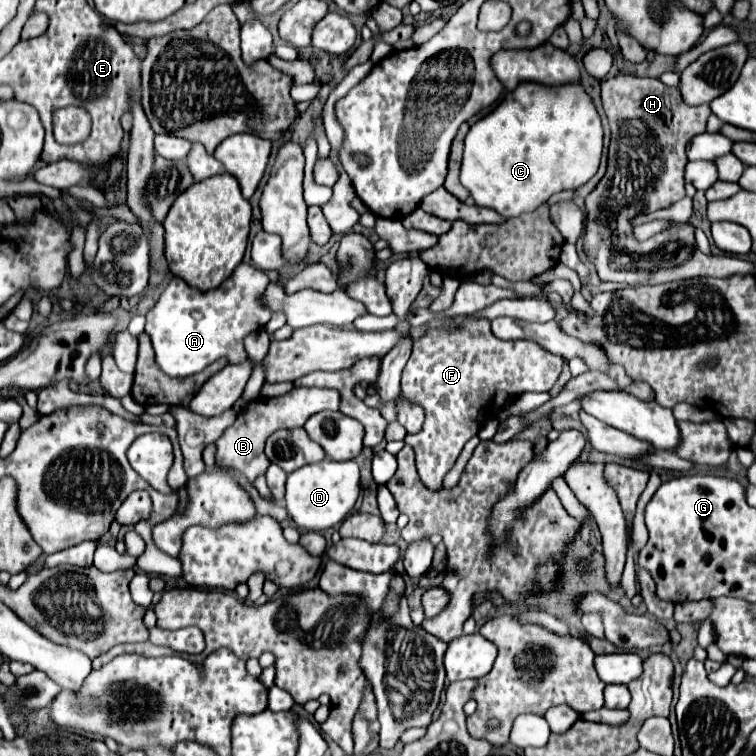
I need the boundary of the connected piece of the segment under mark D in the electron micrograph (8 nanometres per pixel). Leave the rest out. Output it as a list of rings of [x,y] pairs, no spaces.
[[[324,459],[288,475],[286,509],[302,531],[326,531],[338,525],[356,505],[360,495],[360,469],[356,461]]]

